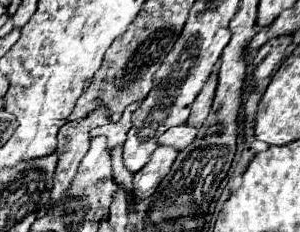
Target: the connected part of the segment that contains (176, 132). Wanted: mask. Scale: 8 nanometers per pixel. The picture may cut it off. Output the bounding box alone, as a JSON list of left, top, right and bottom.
[157,126,197,150]

